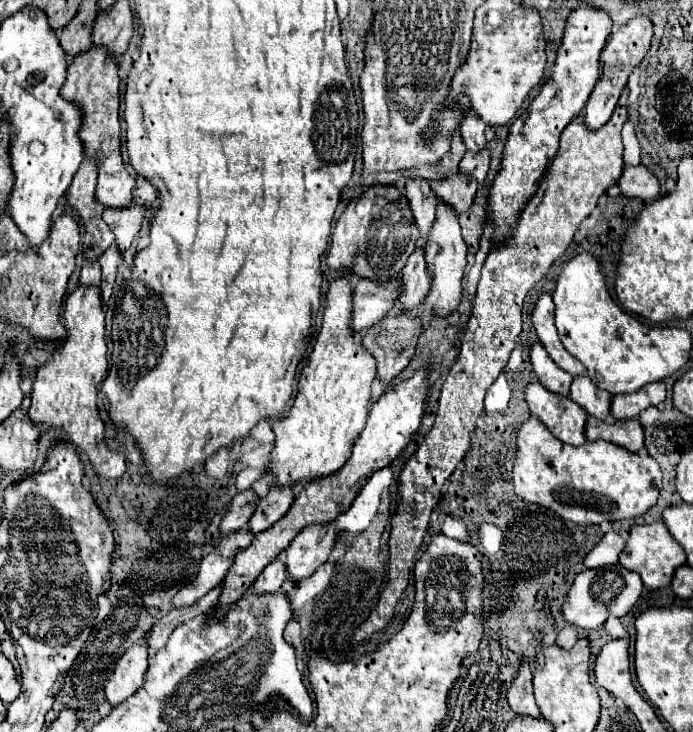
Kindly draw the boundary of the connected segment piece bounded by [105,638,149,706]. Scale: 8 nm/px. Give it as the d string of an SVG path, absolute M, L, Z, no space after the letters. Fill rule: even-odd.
M141 638L119 658L105 686L105 696L111 702L111 706L123 702L127 696L135 694L137 688L141 688L143 672L147 670L147 658L149 658L147 650L149 650L147 638Z

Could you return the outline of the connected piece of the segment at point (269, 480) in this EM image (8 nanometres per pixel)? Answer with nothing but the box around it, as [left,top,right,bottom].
[253,474,274,498]

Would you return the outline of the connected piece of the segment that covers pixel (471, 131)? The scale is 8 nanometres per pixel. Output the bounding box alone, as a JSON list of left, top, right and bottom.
[461,110,487,152]

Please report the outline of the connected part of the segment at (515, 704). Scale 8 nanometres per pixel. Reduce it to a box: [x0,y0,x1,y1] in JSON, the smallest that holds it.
[507,658,541,716]

